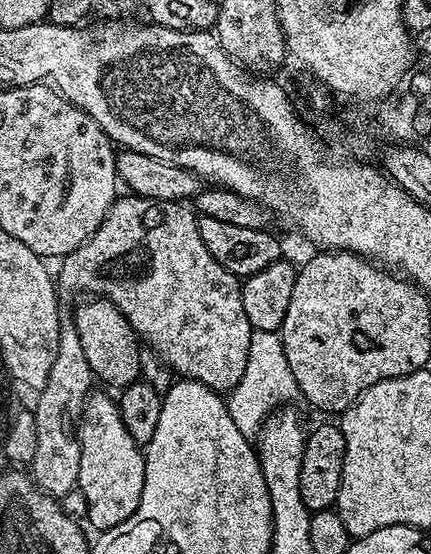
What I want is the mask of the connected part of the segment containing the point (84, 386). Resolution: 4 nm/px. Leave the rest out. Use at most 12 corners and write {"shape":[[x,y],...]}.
{"shape":[[75,320],[34,404],[43,493],[77,488],[76,431],[94,378]]}

